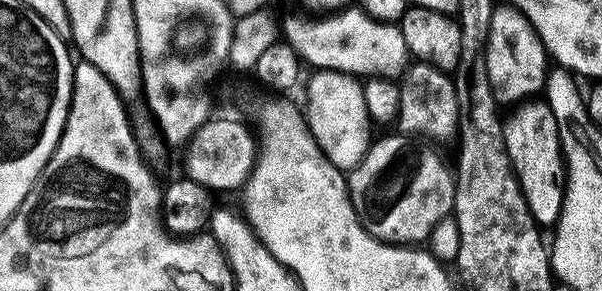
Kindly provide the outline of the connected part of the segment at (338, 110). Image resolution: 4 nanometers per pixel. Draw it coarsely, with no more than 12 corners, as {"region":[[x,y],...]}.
{"region":[[318,69],[306,124],[324,157],[349,173],[372,142],[365,86]]}

